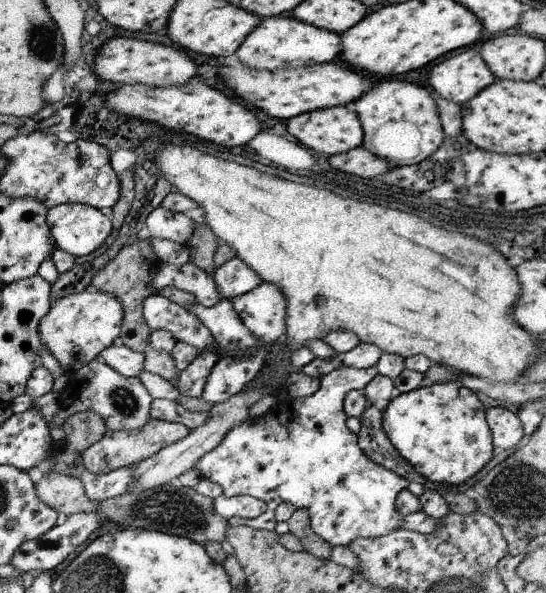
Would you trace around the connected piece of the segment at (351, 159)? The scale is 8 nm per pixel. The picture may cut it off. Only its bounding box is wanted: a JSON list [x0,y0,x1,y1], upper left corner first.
[326,145,388,178]

